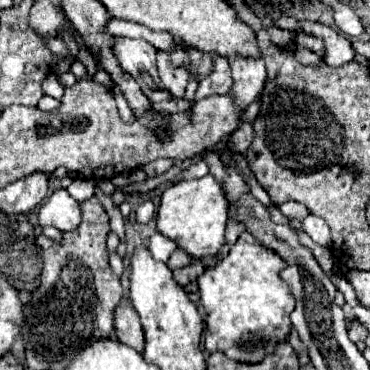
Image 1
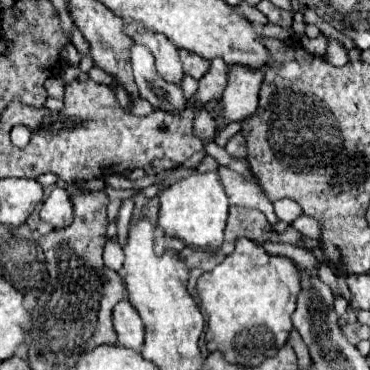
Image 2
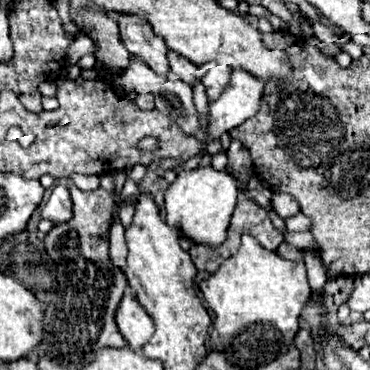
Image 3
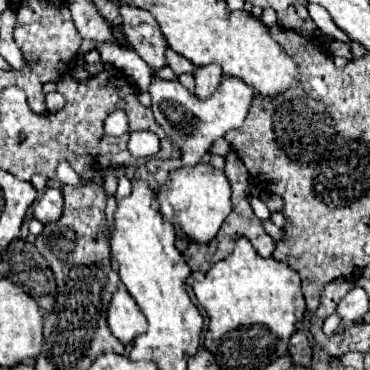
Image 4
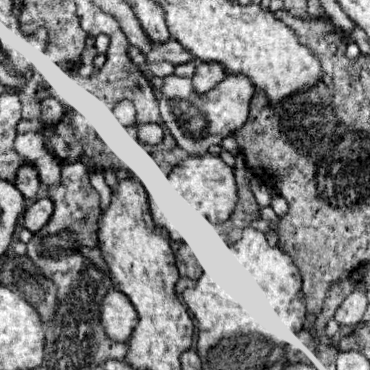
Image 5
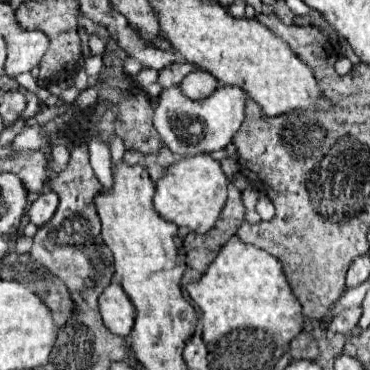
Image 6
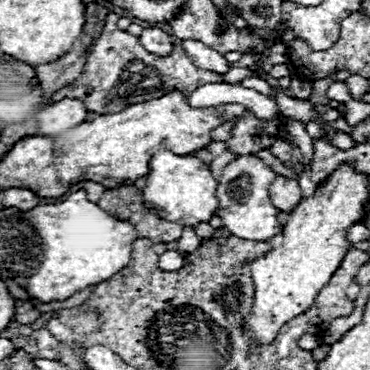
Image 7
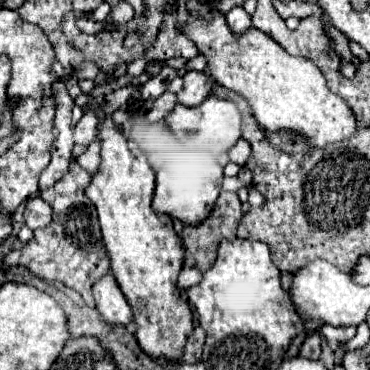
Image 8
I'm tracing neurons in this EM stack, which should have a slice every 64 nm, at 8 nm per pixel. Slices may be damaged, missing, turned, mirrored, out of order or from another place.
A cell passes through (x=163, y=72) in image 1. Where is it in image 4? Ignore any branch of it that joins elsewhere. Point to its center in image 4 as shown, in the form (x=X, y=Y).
(x=141, y=27)

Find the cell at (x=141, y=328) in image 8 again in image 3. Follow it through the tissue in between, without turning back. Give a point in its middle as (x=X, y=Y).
(x=163, y=276)

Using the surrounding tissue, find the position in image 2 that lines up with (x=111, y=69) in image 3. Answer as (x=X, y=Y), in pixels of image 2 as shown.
(x=116, y=68)

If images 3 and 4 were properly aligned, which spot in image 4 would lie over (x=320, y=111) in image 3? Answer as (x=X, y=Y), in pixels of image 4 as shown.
(x=315, y=112)

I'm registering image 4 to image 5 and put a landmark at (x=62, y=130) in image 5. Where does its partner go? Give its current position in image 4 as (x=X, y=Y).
(x=69, y=122)

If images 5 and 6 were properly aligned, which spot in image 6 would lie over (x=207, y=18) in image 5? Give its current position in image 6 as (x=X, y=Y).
(x=200, y=25)

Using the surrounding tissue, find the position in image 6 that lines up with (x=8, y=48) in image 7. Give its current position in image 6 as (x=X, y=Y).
(x=44, y=359)

